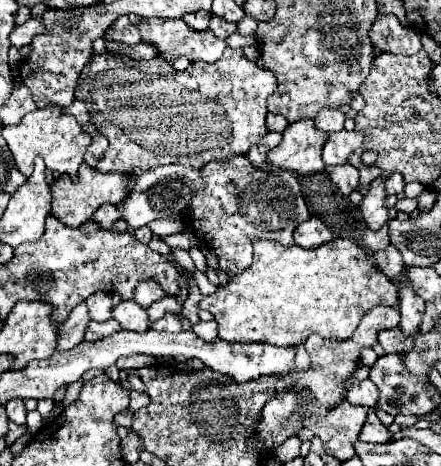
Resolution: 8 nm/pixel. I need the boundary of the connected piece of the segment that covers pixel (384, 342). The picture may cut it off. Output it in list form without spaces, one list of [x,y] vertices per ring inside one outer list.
[[[389,328],[379,332],[379,344],[383,346],[385,354],[405,354],[413,346],[413,338],[405,336],[399,328]]]

